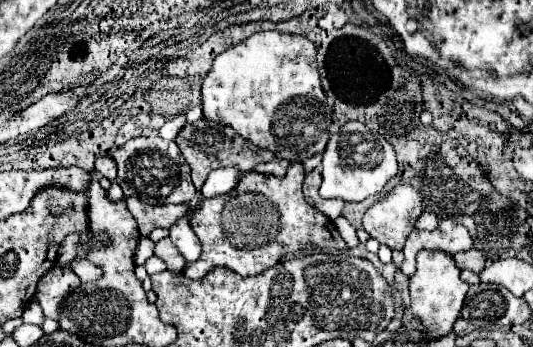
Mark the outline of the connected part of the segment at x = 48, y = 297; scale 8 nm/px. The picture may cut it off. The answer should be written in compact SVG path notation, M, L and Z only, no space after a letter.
M58 265L54 269L50 269L42 277L42 281L38 281L38 291L36 291L36 299L40 301L44 315L48 319L58 319L60 317L62 301L78 285L82 285L82 281L72 271L62 271Z

